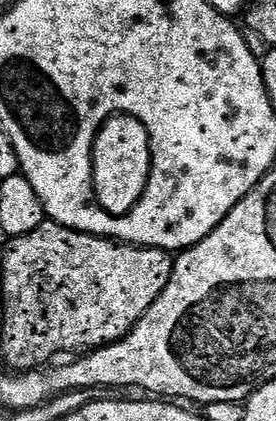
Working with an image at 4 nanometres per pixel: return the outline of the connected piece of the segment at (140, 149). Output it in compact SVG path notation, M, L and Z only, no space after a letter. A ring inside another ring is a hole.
M114 114L98 130L93 144L93 182L97 202L110 215L126 215L139 202L151 174L150 137L143 122L131 114Z

